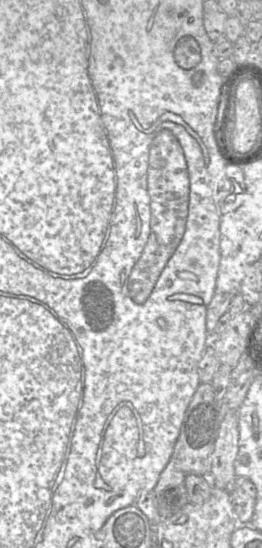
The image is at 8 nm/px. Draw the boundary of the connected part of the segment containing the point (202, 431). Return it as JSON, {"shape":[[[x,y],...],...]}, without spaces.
{"shape":[[[200,383],[186,409],[172,455],[153,489],[161,520],[172,517],[189,503],[185,487],[187,475],[195,474],[210,479],[211,455],[219,429],[219,411],[220,401],[216,400],[211,383]]]}

